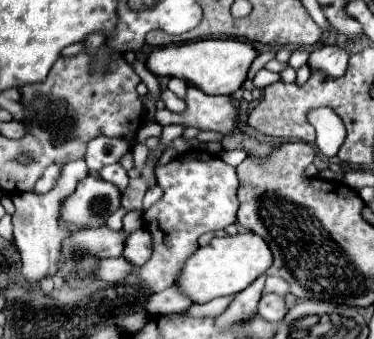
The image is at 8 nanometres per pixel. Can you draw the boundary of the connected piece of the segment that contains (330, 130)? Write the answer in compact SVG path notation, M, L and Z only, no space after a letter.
M330 107L308 111L308 121L316 129L316 147L324 157L334 157L346 137L342 119Z

